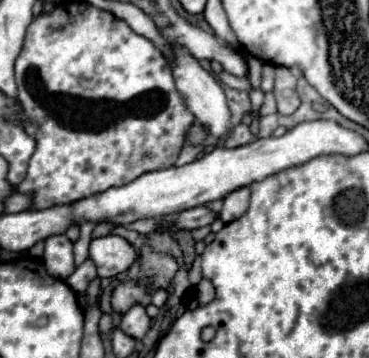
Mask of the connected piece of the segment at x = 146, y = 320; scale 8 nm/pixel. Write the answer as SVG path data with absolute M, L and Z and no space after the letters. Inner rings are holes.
M134 305L124 317L122 317L122 323L120 323L120 329L134 337L134 339L144 339L146 333L150 331L150 317L146 315L146 309L142 305Z

